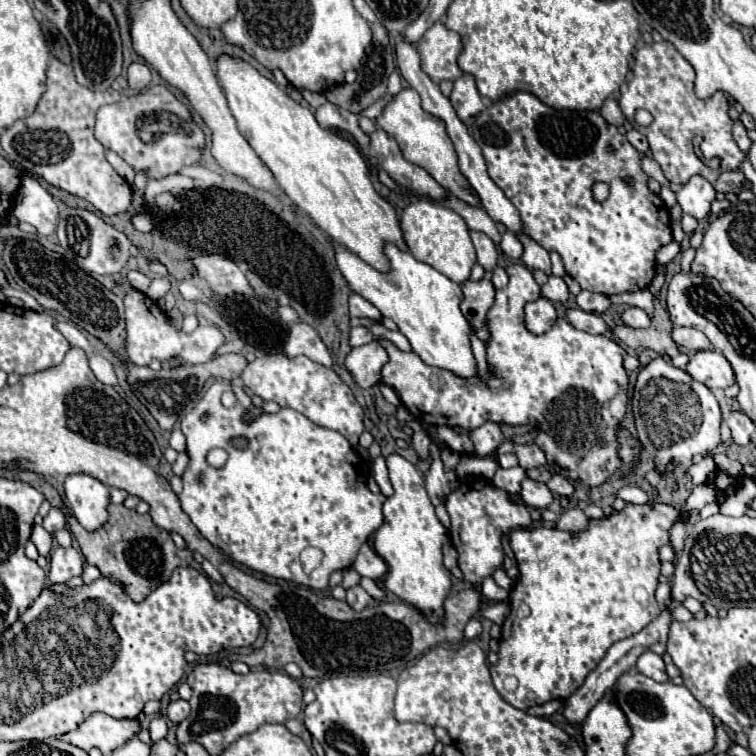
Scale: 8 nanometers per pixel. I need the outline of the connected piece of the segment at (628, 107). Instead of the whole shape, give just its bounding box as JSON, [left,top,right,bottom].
[620,40,746,186]

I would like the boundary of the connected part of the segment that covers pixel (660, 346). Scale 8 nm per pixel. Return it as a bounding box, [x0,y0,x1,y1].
[612,300,680,358]

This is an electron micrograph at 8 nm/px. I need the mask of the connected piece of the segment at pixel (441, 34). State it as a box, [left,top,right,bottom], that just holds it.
[418,22,464,82]

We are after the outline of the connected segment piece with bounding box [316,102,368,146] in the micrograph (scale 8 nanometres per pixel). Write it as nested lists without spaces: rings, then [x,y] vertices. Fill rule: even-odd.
[[[326,102],[322,104],[318,110],[316,110],[316,120],[322,128],[336,128],[336,130],[346,130],[350,132],[356,142],[360,146],[368,146],[368,136],[360,130],[358,126],[358,116],[348,112],[348,116],[344,114],[344,110],[332,102]]]

